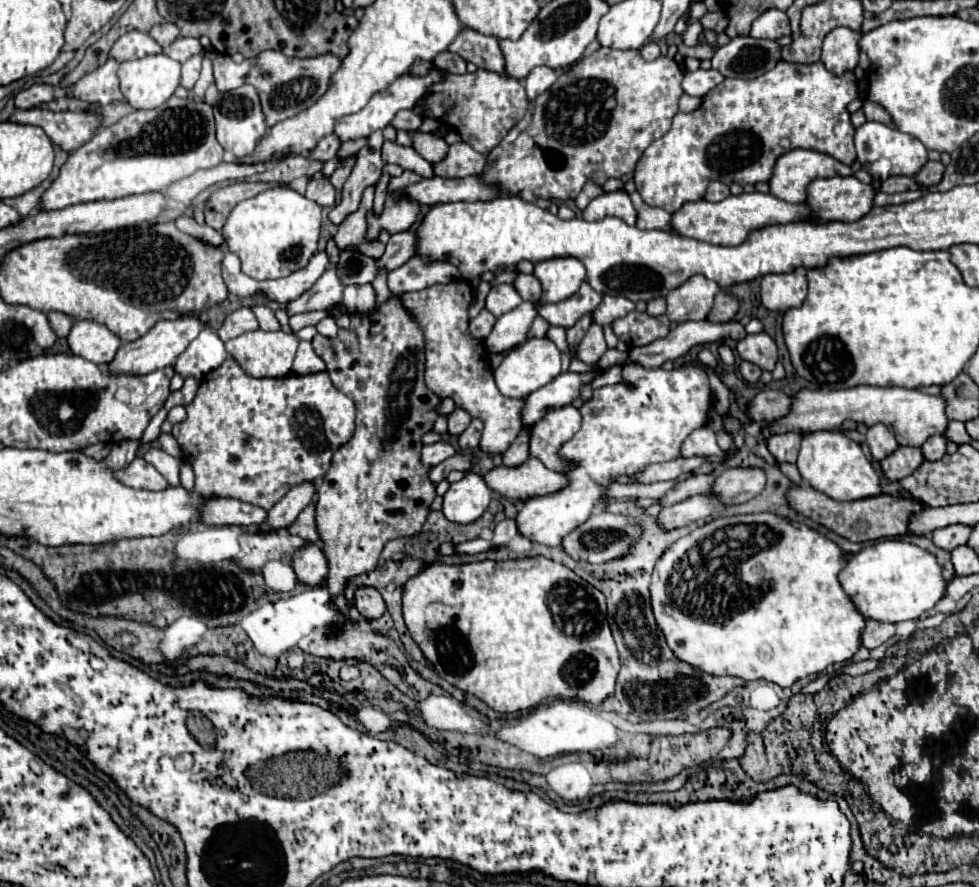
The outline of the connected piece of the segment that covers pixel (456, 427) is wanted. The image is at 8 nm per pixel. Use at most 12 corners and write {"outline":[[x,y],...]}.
{"outline":[[457,406],[449,416],[449,434],[459,436],[471,414]]}

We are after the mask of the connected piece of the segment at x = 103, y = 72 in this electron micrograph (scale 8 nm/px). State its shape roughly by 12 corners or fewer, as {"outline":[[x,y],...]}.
{"outline":[[109,58],[85,74],[67,94],[105,106],[121,100],[117,68]]}

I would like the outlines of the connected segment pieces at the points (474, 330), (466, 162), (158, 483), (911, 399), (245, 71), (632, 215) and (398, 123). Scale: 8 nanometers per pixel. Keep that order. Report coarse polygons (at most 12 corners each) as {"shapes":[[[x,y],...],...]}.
{"shapes":[[[481,310],[469,322],[469,334],[485,340],[495,324],[489,310]],[[451,144],[433,164],[441,178],[477,176],[487,154],[469,144]],[[143,458],[115,472],[125,486],[163,490],[167,480]],[[855,386],[801,390],[765,430],[835,430],[843,420],[891,426],[923,446],[949,426],[945,398]],[[219,54],[215,84],[255,86],[267,128],[315,104],[341,66],[333,54]],[[625,190],[605,192],[583,210],[585,220],[617,216],[637,224],[637,208]],[[401,110],[393,118],[395,130],[415,132],[423,118],[413,110]]]}

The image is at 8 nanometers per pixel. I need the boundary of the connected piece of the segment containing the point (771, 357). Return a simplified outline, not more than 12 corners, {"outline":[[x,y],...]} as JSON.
{"outline":[[765,332],[745,336],[741,360],[773,370],[777,346]]}

